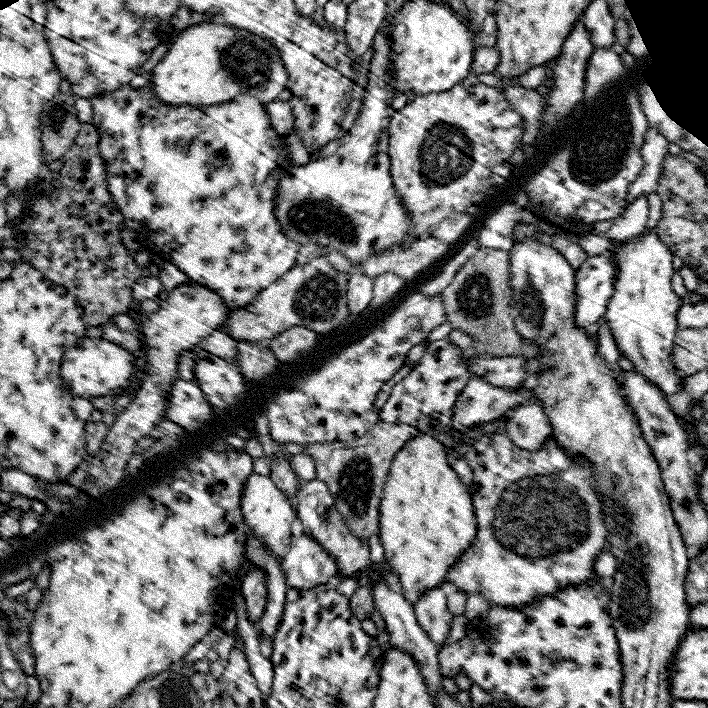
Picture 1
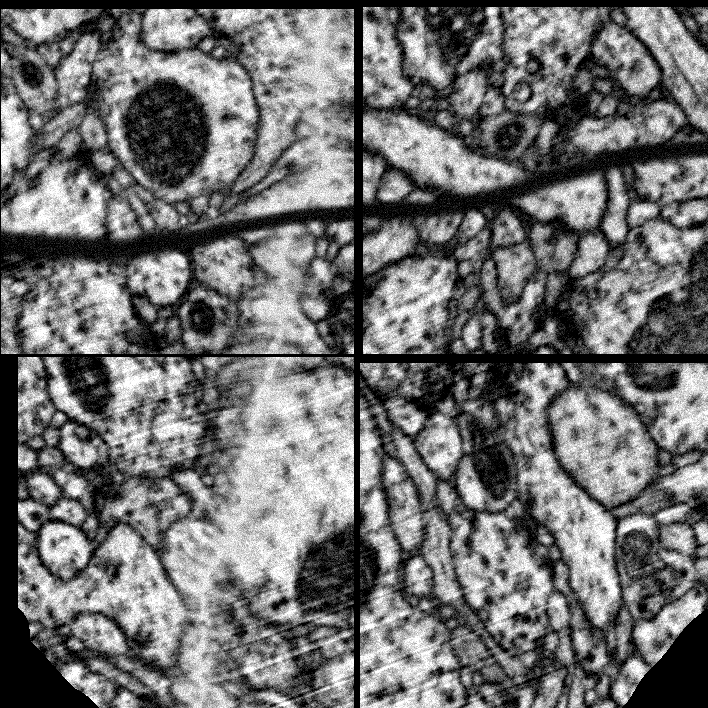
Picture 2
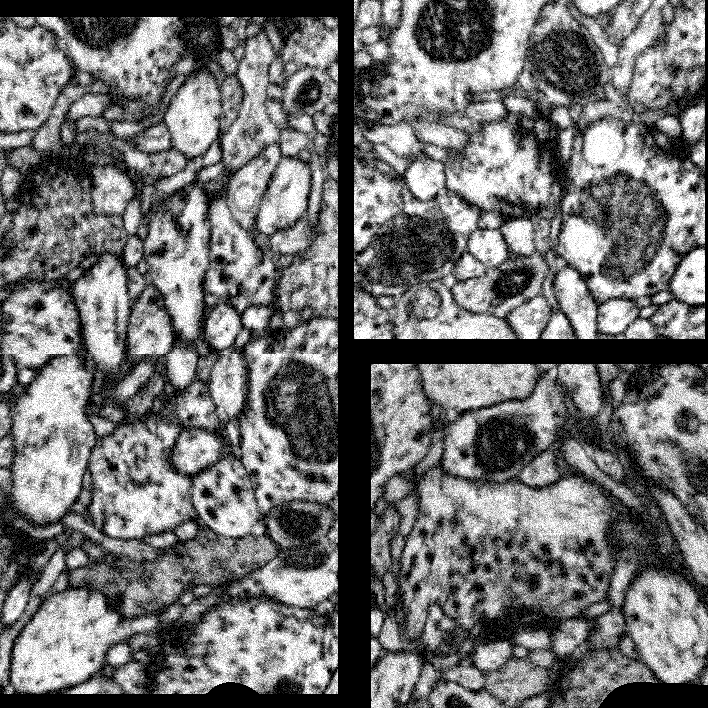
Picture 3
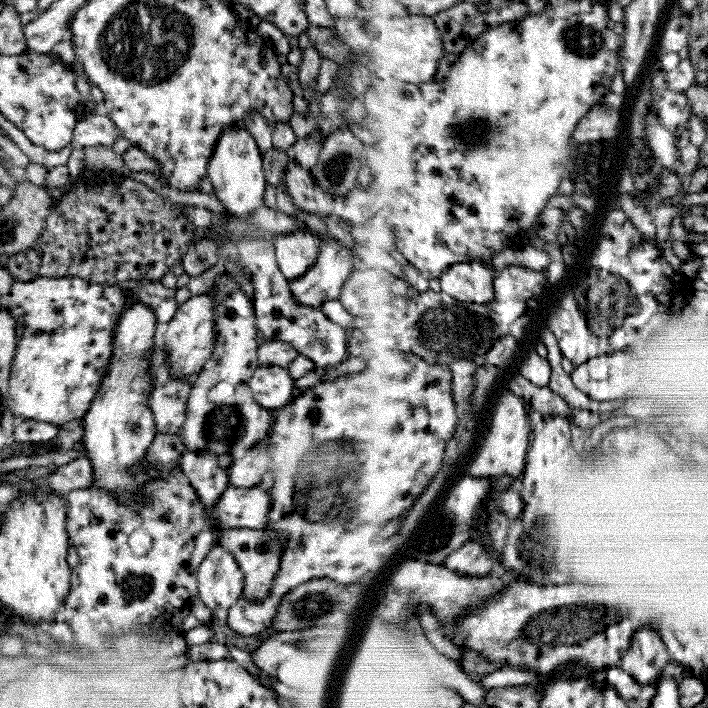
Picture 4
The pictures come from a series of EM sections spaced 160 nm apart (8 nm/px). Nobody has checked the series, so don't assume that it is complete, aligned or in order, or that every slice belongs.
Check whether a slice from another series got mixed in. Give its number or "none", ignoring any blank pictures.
none

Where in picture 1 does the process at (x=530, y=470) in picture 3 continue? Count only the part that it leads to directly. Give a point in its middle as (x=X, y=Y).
(x=527, y=425)

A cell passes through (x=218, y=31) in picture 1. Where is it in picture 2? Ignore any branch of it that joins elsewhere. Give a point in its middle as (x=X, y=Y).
(x=173, y=23)

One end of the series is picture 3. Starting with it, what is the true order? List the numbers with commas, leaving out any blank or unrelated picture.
3, 4, 1, 2

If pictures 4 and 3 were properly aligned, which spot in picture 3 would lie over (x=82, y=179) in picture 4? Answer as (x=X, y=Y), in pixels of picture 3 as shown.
(x=42, y=163)

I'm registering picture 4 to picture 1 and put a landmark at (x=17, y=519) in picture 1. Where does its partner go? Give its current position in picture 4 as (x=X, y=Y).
(x=319, y=32)

